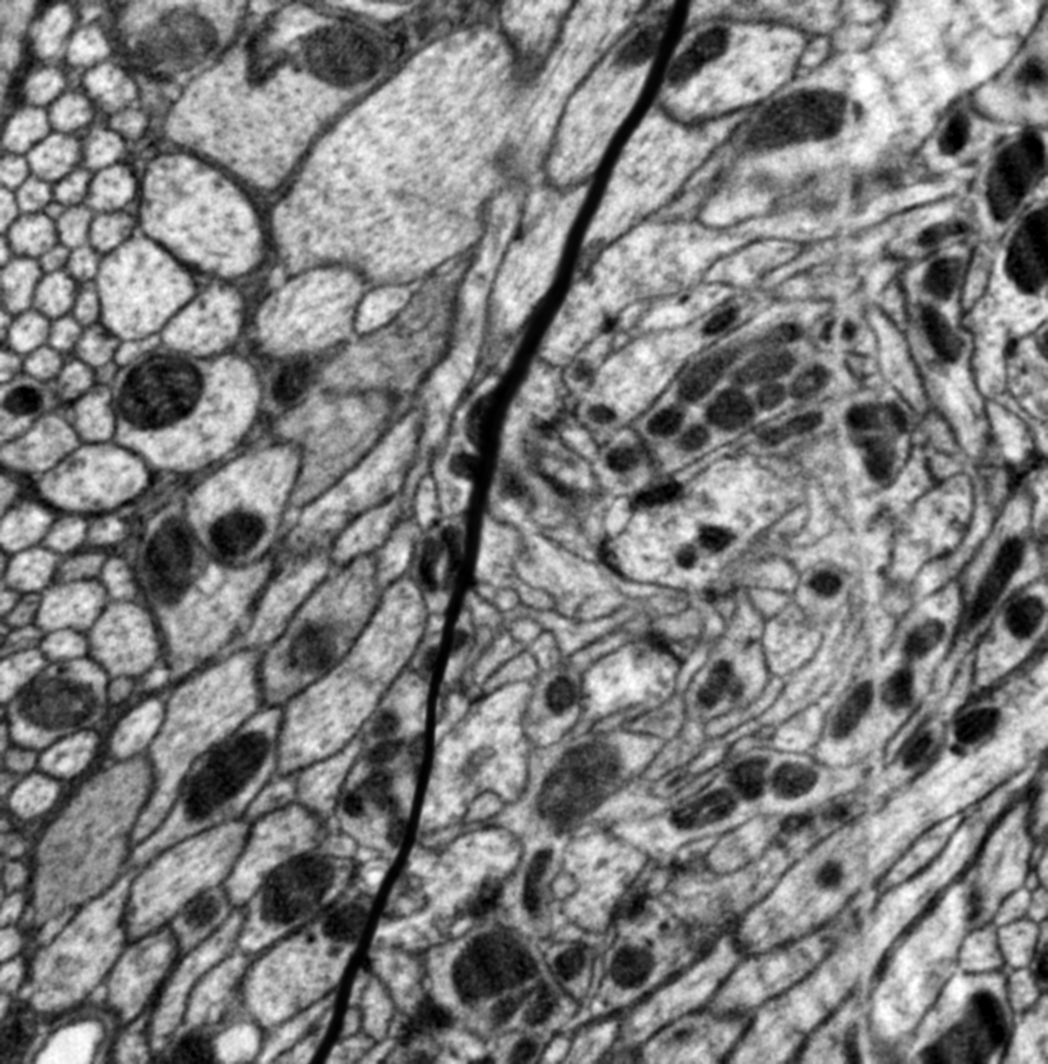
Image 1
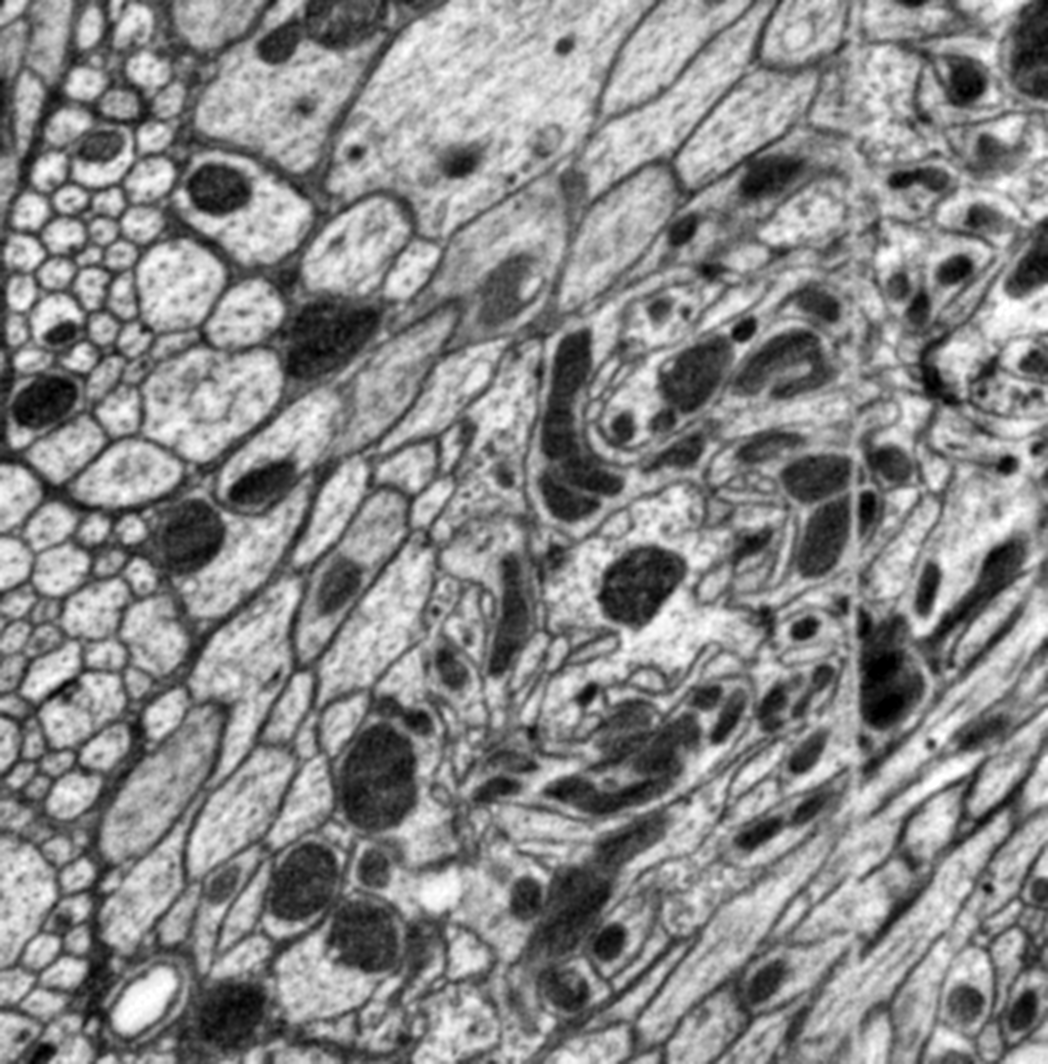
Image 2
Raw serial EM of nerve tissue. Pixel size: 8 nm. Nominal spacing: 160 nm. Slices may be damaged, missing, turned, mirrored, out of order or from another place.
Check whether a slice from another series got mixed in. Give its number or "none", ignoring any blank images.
none

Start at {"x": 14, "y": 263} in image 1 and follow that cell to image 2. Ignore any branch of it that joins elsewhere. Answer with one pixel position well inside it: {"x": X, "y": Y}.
{"x": 57, "y": 274}

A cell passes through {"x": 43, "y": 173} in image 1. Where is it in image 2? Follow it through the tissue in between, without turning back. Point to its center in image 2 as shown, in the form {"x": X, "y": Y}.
{"x": 104, "y": 158}

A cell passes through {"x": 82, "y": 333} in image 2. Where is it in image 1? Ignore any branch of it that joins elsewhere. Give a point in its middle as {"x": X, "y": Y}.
{"x": 29, "y": 331}

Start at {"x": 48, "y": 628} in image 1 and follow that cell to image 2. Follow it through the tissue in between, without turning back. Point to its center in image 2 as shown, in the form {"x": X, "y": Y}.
{"x": 94, "y": 614}

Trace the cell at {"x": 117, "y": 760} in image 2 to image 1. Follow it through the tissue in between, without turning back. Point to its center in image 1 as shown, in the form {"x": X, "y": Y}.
{"x": 67, "y": 759}

